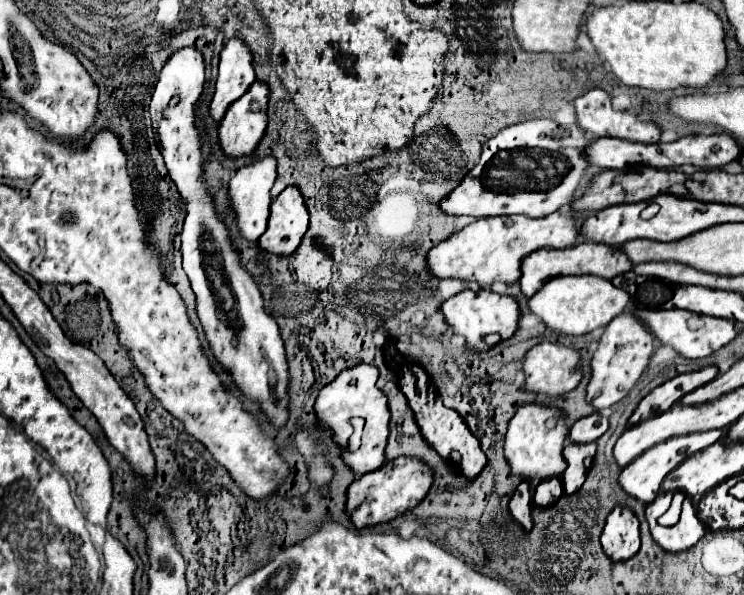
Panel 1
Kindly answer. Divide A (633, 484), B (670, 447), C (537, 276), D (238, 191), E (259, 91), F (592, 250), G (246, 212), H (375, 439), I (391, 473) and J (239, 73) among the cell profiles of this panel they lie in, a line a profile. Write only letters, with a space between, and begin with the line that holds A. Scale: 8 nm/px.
A B
C F
D G
E
H
I
J

